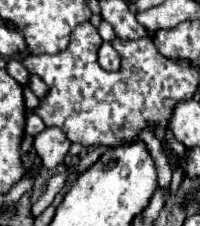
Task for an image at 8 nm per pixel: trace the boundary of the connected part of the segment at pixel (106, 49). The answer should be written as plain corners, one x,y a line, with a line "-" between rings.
102,43
100,51
98,51
98,61
104,69
108,71
116,71
120,69
120,55
116,53
116,49
112,47
112,43

